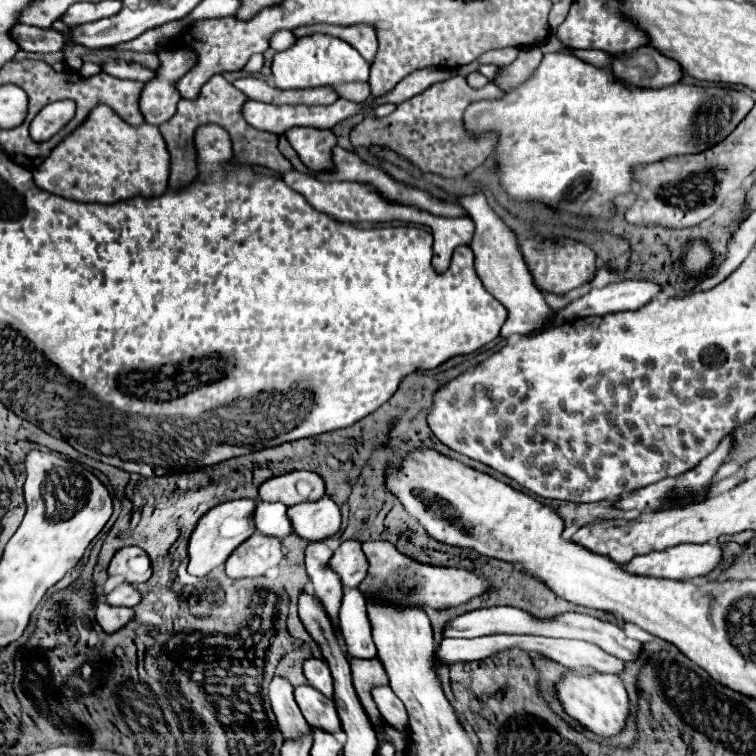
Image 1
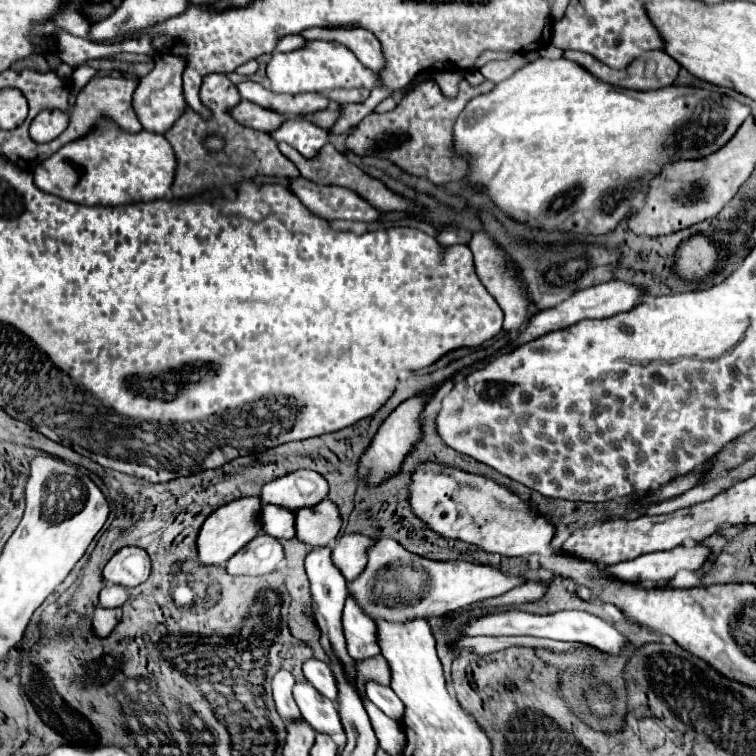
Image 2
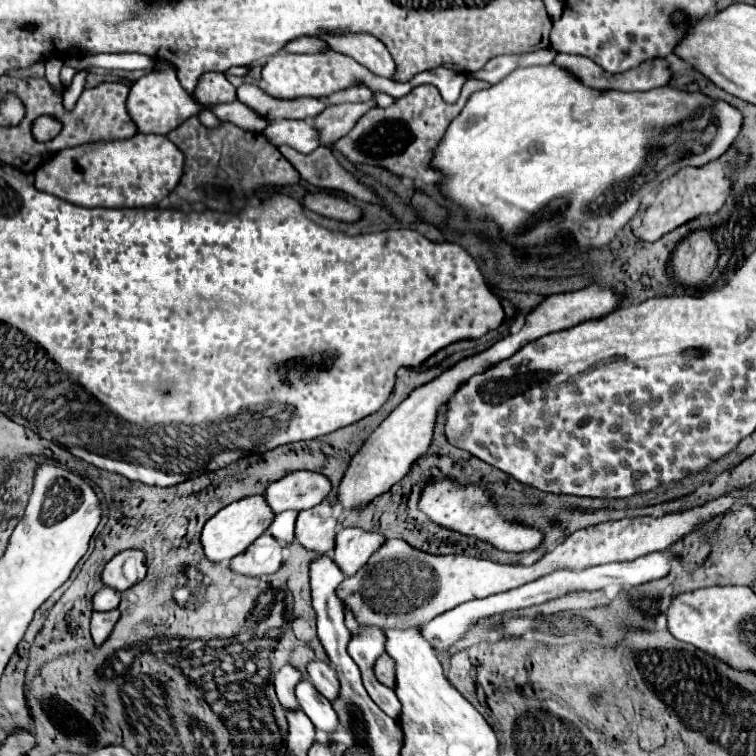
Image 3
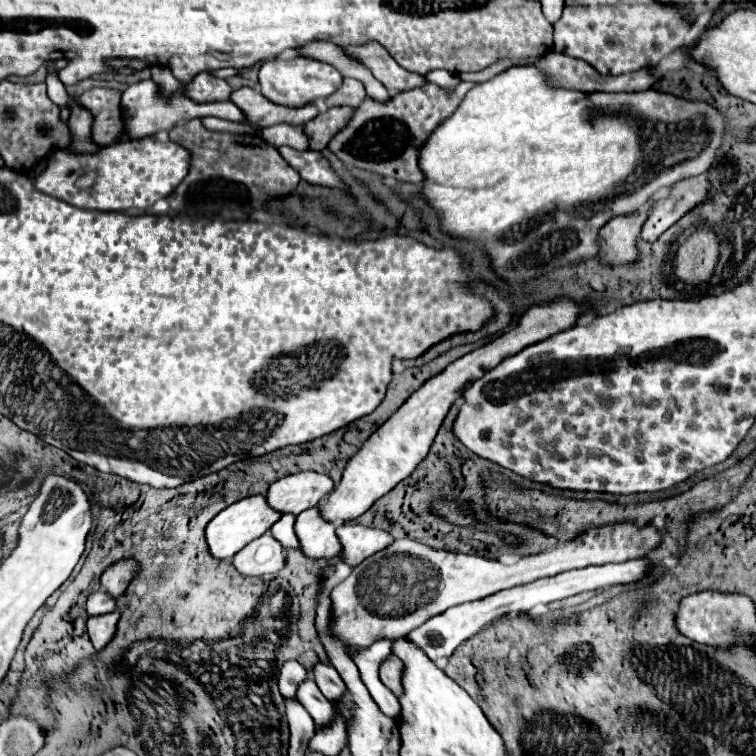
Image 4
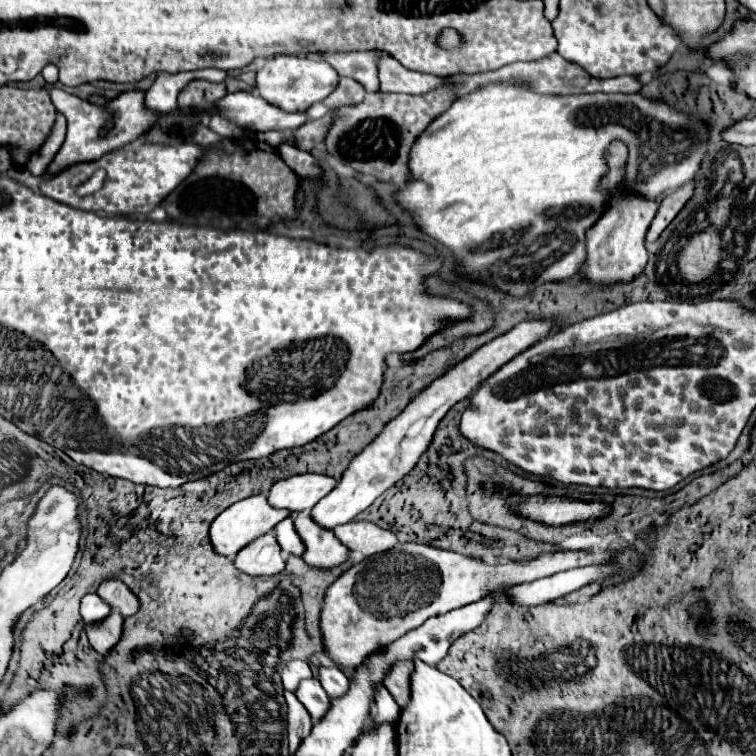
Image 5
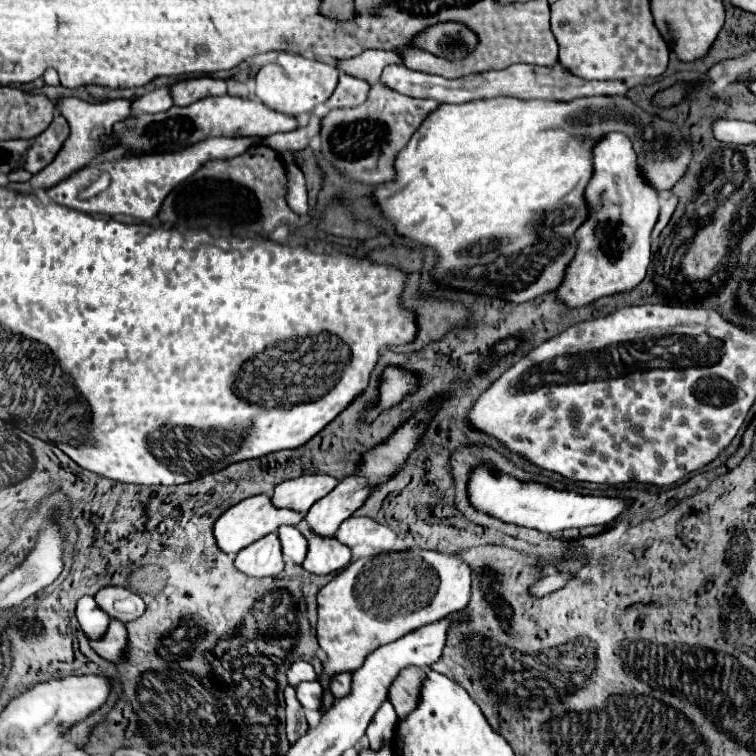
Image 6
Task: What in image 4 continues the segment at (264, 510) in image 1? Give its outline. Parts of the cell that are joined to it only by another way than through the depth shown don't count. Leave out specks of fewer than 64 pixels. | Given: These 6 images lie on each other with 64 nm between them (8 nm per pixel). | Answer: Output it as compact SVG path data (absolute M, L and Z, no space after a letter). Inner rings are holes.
M282 514L280 520L270 528L274 538L284 546L284 548L300 548L296 534L294 534L294 514Z

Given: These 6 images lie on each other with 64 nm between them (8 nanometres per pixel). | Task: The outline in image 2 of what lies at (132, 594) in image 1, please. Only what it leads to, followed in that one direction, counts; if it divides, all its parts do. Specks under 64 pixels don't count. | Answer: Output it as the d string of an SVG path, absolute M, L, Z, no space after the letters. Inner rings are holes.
M110 586L100 592L100 606L104 606L104 608L122 606L128 600L130 600L130 594L128 594L128 588L124 588L124 586Z

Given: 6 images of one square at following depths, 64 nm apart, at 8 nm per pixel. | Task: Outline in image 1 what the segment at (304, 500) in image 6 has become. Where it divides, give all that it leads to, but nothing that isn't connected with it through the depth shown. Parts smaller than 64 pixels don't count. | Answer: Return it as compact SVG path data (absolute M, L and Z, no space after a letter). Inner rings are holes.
M294 470L268 478L258 488L258 494L264 502L282 502L284 506L292 506L304 500L320 500L320 496L324 496L324 480L314 472Z

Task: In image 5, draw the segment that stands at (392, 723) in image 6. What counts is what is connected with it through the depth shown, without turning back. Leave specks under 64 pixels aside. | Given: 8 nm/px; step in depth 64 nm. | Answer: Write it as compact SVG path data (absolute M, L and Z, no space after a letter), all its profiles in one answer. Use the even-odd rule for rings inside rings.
M382 684L376 686L374 704L376 704L376 716L380 716L380 720L396 722L400 718L400 706L396 704L396 700L390 696L390 692Z

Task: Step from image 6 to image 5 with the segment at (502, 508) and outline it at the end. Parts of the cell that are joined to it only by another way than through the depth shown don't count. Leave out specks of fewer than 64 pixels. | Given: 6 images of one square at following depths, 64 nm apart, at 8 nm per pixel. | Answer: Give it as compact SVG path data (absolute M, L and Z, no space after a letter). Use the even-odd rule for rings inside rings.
M508 496L508 504L530 520L548 524L548 526L564 526L570 522L584 522L590 518L602 518L610 512L610 508L602 502L576 502L570 498L544 498L544 496Z

